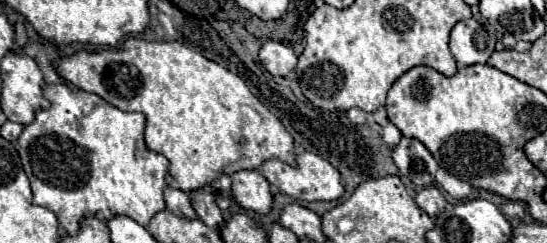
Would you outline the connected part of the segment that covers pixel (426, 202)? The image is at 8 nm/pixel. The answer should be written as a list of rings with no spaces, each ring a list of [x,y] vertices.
[[[427,186],[427,188],[423,188],[423,190],[419,190],[417,194],[415,194],[415,202],[417,202],[417,206],[421,208],[421,210],[425,210],[429,216],[437,216],[443,208],[445,208],[445,204],[447,204],[447,200],[443,198],[443,194],[435,188],[435,186]]]

